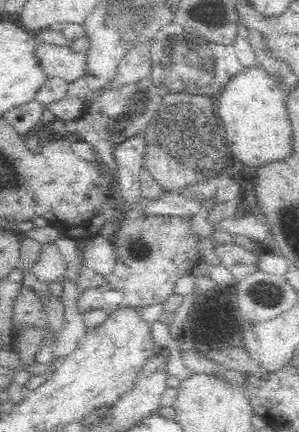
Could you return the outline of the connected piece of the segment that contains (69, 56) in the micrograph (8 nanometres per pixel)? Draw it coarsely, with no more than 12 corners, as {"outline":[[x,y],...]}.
{"outline":[[44,42],[37,57],[49,78],[74,83],[87,54]]}

